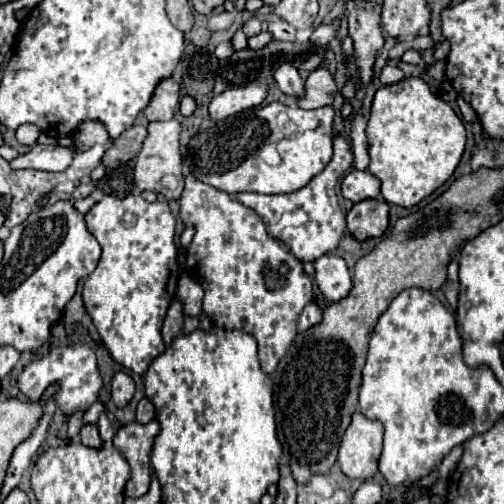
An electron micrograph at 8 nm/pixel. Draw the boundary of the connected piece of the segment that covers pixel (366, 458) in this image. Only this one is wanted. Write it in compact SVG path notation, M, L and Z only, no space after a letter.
M358 411L354 413L338 453L338 465L348 479L366 481L376 475L382 453L382 433L384 427L378 421L370 421Z

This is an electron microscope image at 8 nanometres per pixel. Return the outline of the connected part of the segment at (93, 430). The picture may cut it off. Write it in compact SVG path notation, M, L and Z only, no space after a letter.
M84 425L80 431L80 441L88 447L100 447L100 435L98 435L98 427L96 425Z

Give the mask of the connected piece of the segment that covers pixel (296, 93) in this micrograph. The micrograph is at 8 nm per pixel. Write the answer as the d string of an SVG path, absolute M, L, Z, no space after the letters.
M284 63L284 67L278 67L274 73L274 79L280 85L280 89L290 97L300 97L304 93L302 89L304 81L292 63Z

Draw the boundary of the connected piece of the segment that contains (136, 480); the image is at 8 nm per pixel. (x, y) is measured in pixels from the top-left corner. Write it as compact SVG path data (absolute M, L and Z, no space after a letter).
M152 419L150 423L128 423L122 425L114 435L114 447L124 455L130 465L130 479L125 485L126 497L141 497L150 487L150 451L156 435L160 433L160 423Z

